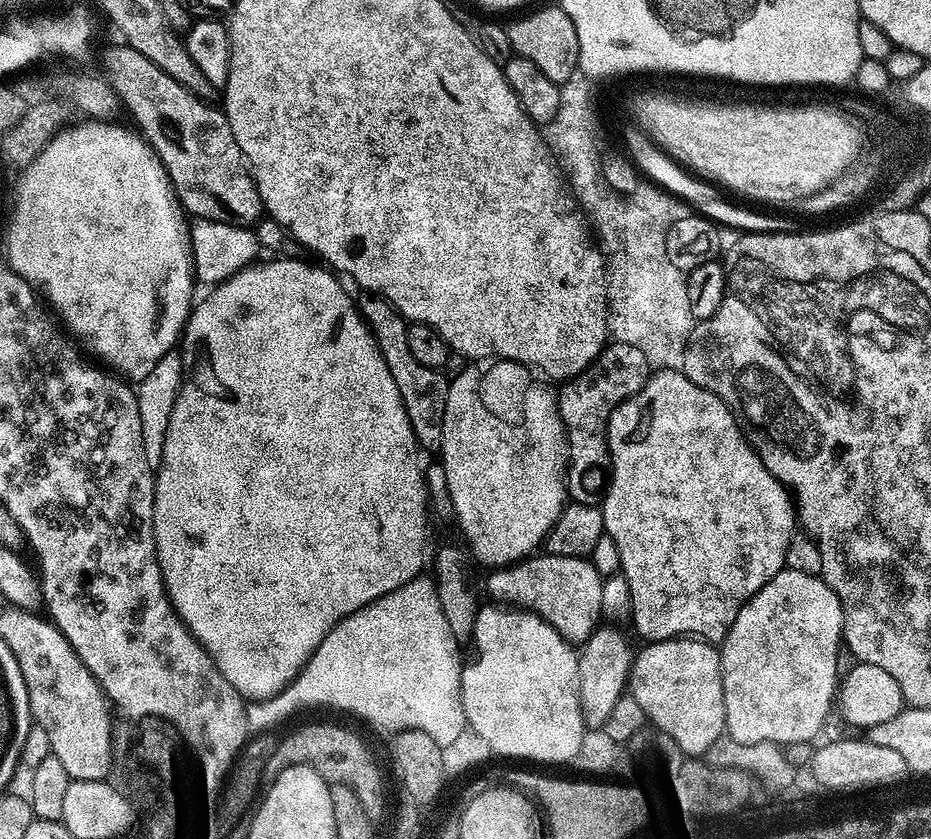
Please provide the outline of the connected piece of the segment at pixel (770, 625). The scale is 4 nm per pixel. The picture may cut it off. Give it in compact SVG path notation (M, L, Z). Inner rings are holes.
M792 566L770 578L770 582L766 582L766 586L762 586L762 590L749 598L742 610L738 610L734 626L730 626L718 648L720 669L724 672L722 690L727 735L732 735L743 746L760 742L777 746L804 744L814 739L838 696L836 663L840 660L840 648L842 652L843 634L844 608L823 578Z

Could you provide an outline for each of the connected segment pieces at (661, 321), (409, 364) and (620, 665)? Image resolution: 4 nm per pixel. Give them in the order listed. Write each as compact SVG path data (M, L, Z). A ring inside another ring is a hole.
M644 180L633 193L627 196L619 195L617 200L609 205L608 212L604 212L602 218L596 218L589 225L592 229L595 224L604 224L604 228L595 228L593 233L605 260L609 335L615 341L637 347L645 355L649 367L657 371L683 369L689 334L696 325L690 309L687 275L670 266L665 250L664 232L674 221L684 218L687 214L688 206L683 200Z
M364 294L361 297L358 300L360 319L368 325L376 344L382 350L382 358L386 358L386 366L390 366L394 382L398 382L398 390L402 394L402 402L406 406L406 414L410 418L410 426L416 435L417 445L421 449L439 449L442 422L446 414L449 377L443 371L422 366L422 362L414 359L414 354L410 354L410 345L406 343L409 321L405 320L388 301L371 294Z
M597 626L589 640L583 641L579 649L580 658L580 705L583 708L584 722L589 729L603 729L606 718L618 706L622 689L620 689L620 675L631 677L634 661L634 649L628 641L628 636L620 628L604 628Z

